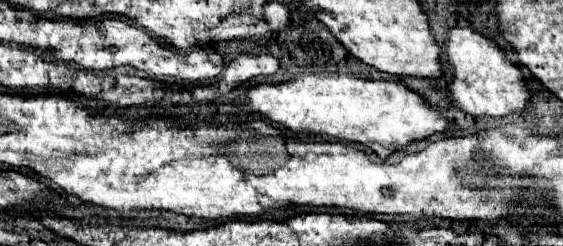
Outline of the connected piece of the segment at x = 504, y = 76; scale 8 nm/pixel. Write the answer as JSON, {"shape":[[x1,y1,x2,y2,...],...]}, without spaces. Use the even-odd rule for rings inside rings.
{"shape":[[453,26,445,34,447,66,453,74,449,80,451,104,473,116,507,116,509,112,521,112,529,100,529,90,523,84,519,68,503,56,497,44,479,32]]}

